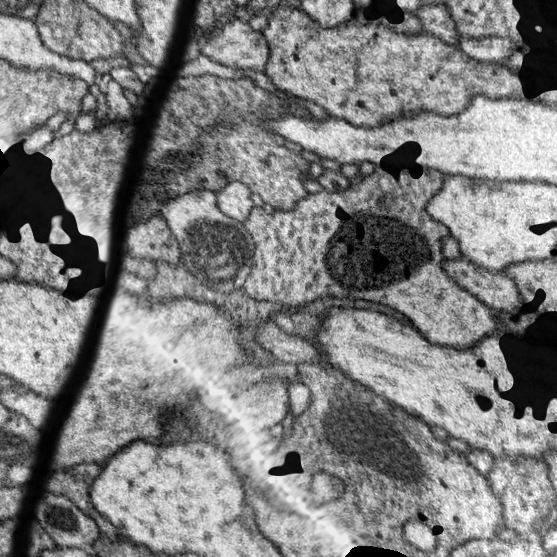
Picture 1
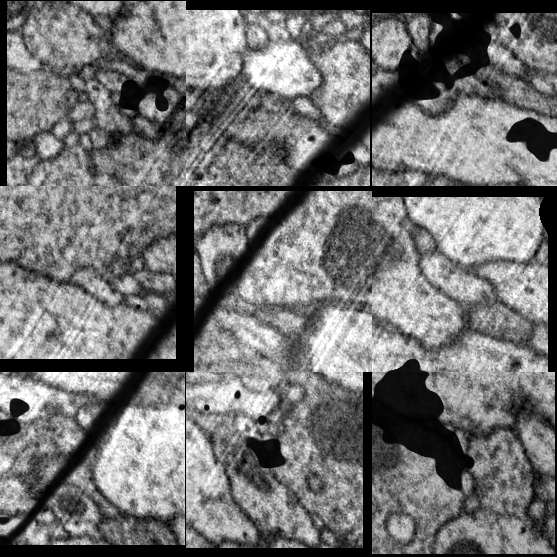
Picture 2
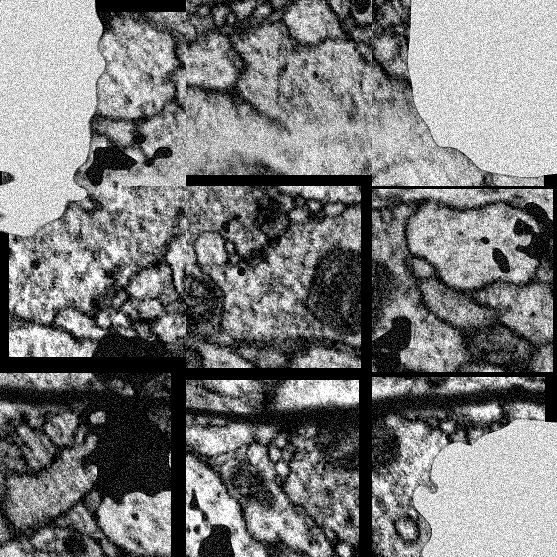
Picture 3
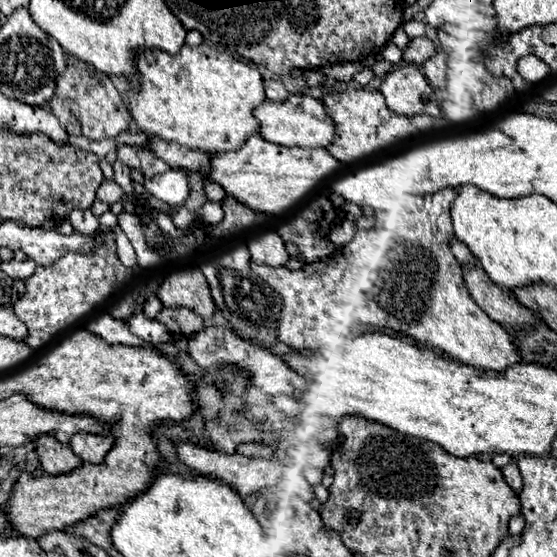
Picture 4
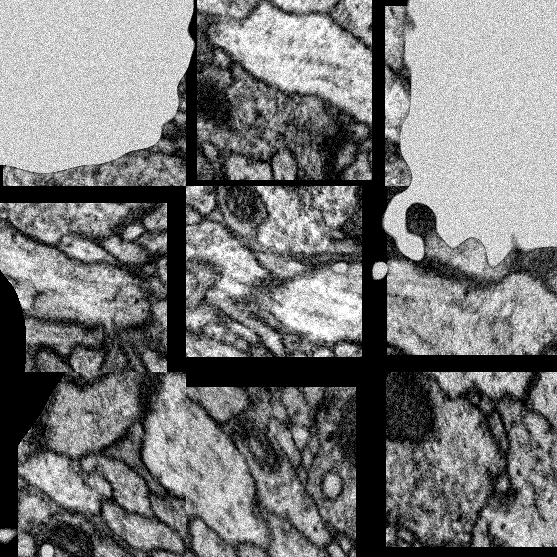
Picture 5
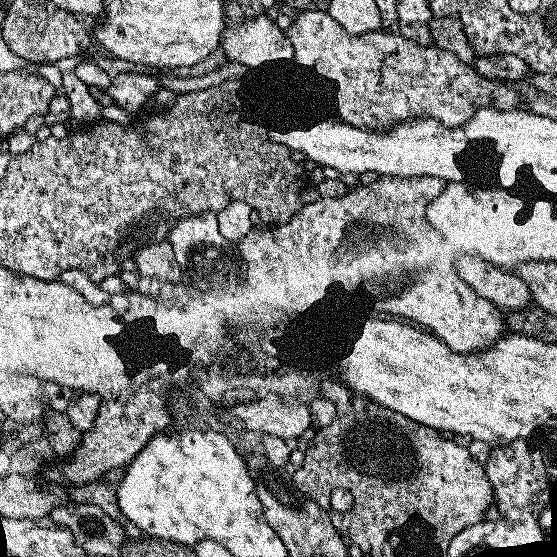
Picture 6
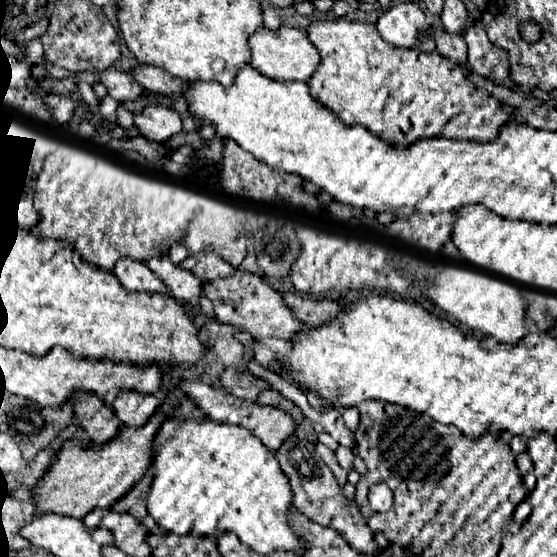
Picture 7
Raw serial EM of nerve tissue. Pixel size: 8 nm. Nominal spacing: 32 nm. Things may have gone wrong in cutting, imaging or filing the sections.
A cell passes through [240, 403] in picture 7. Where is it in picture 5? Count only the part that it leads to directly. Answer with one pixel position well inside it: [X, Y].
[218, 398]

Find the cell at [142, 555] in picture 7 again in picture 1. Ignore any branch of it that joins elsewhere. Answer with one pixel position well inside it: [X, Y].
[66, 523]

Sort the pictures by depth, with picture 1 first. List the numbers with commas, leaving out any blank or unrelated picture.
1, 6, 2, 3, 4, 5, 7

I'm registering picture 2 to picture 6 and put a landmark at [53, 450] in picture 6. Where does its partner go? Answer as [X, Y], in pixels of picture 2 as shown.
[60, 453]

